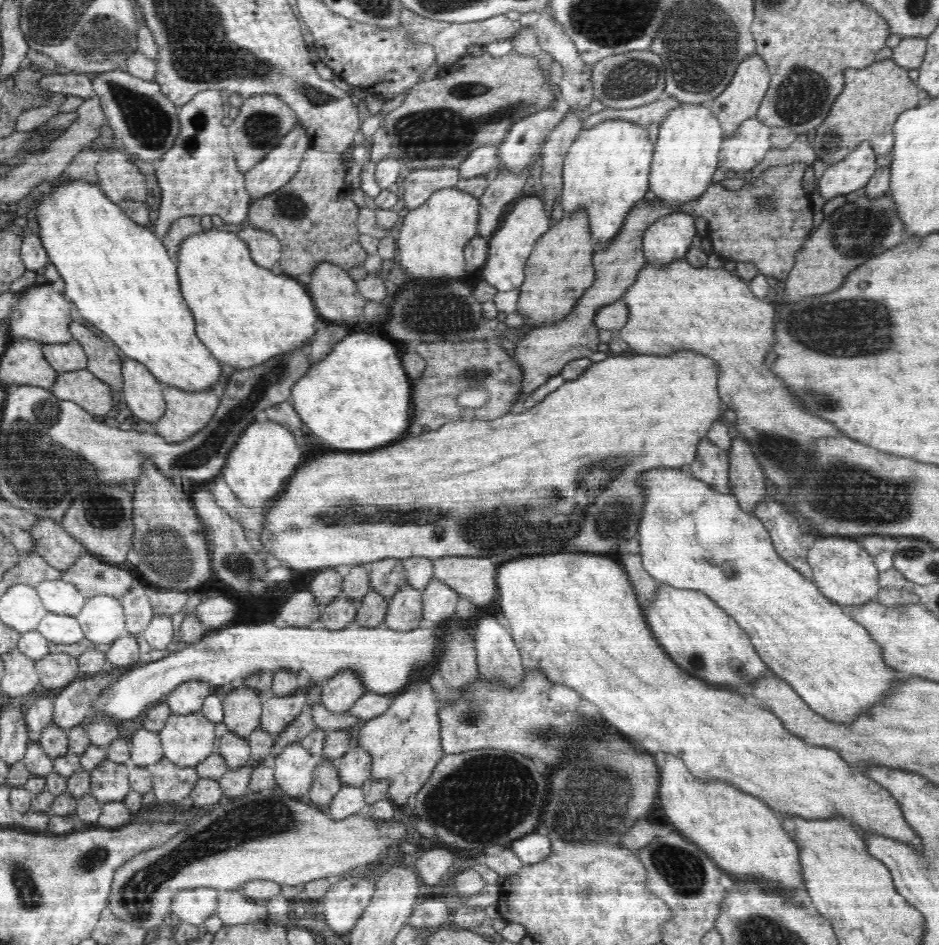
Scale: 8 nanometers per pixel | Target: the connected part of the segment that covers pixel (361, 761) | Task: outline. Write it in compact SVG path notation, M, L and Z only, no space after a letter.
M360 746L351 748L344 756L333 760L333 764L338 770L342 785L361 787L372 779L372 756Z

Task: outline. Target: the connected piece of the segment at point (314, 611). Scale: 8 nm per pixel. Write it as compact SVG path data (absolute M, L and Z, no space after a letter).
M302 588L293 592L287 599L282 608L280 616L288 626L306 628L313 622L321 619L323 606L318 603L314 593L310 588Z

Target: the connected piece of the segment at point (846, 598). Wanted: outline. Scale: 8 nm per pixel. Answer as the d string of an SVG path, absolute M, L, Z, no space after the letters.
M816 538L812 548L807 552L807 561L812 567L812 580L819 591L832 602L846 606L864 606L876 600L880 592L879 574L866 549L856 540L848 538Z

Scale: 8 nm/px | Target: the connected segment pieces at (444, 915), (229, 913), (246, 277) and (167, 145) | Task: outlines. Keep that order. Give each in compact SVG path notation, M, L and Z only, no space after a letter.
M426 898L418 902L406 924L414 928L435 928L448 919L453 912L453 906L444 898Z
M219 890L217 915L223 925L238 925L267 919L265 904L247 902L237 890Z
M212 228L203 230L199 233L192 233L187 236L180 244L177 250L176 262L178 264L178 280L180 290L184 300L188 303L189 309L192 311L195 320L195 333L197 337L206 345L206 348L221 363L230 364L234 369L249 369L256 365L270 360L272 357L278 357L288 351L299 349L309 338L314 336L314 323L316 320L322 320L317 313L312 297L308 294L303 280L288 277L284 274L276 276L270 269L264 269L257 266L250 256L248 245L234 232L225 231L222 228Z
M125 69L109 70L90 77L94 94L99 96L106 123L118 145L129 156L138 156L146 163L158 163L172 149L180 134L179 107L161 91L161 86L155 80L142 80Z

